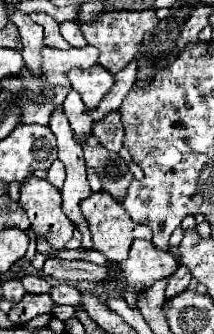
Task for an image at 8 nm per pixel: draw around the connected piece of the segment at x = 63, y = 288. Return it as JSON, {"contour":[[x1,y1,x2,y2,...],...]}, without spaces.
{"contour":[[68,283,54,285,50,295,52,295,54,303,58,303,58,305,82,305,82,293]]}

